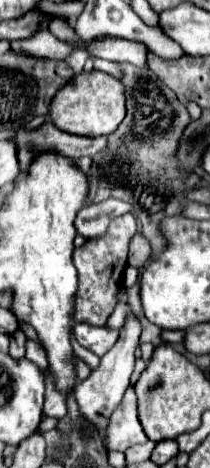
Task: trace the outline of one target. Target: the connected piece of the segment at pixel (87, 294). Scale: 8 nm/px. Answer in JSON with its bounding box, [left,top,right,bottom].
[72,213,138,327]

